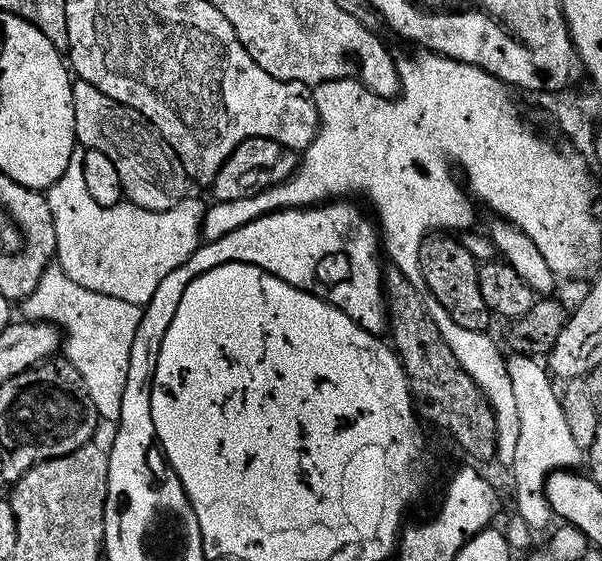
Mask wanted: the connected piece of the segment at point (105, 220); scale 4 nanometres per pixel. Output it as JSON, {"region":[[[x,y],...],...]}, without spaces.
{"region":[[[77,151],[71,155],[61,178],[49,186],[47,196],[57,236],[56,264],[67,276],[75,279],[75,283],[127,303],[142,307],[148,305],[159,283],[163,283],[163,279],[167,279],[175,267],[182,265],[203,241],[201,224],[205,219],[206,202],[201,202],[194,195],[187,195],[178,205],[162,213],[132,203],[100,205],[87,192],[87,183],[83,179],[83,156]]]}

